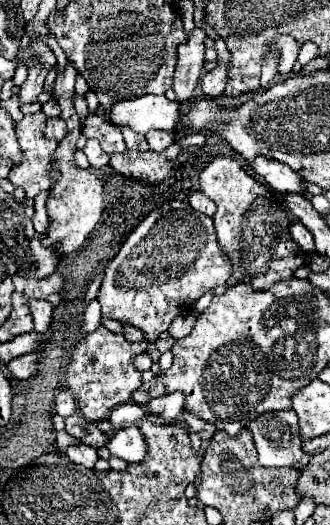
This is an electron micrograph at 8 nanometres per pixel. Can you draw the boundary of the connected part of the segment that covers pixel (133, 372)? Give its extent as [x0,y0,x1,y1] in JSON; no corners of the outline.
[66,326,148,422]

